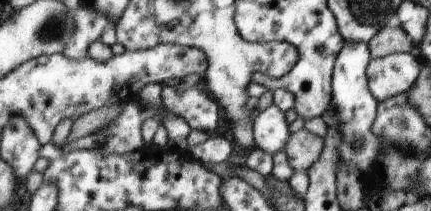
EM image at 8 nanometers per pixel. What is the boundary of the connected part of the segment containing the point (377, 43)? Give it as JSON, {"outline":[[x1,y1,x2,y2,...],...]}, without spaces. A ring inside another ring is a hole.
{"outline":[[398,24,382,27,374,33,373,38,367,42,367,46,372,58,380,58,390,53,413,51,414,42]]}

